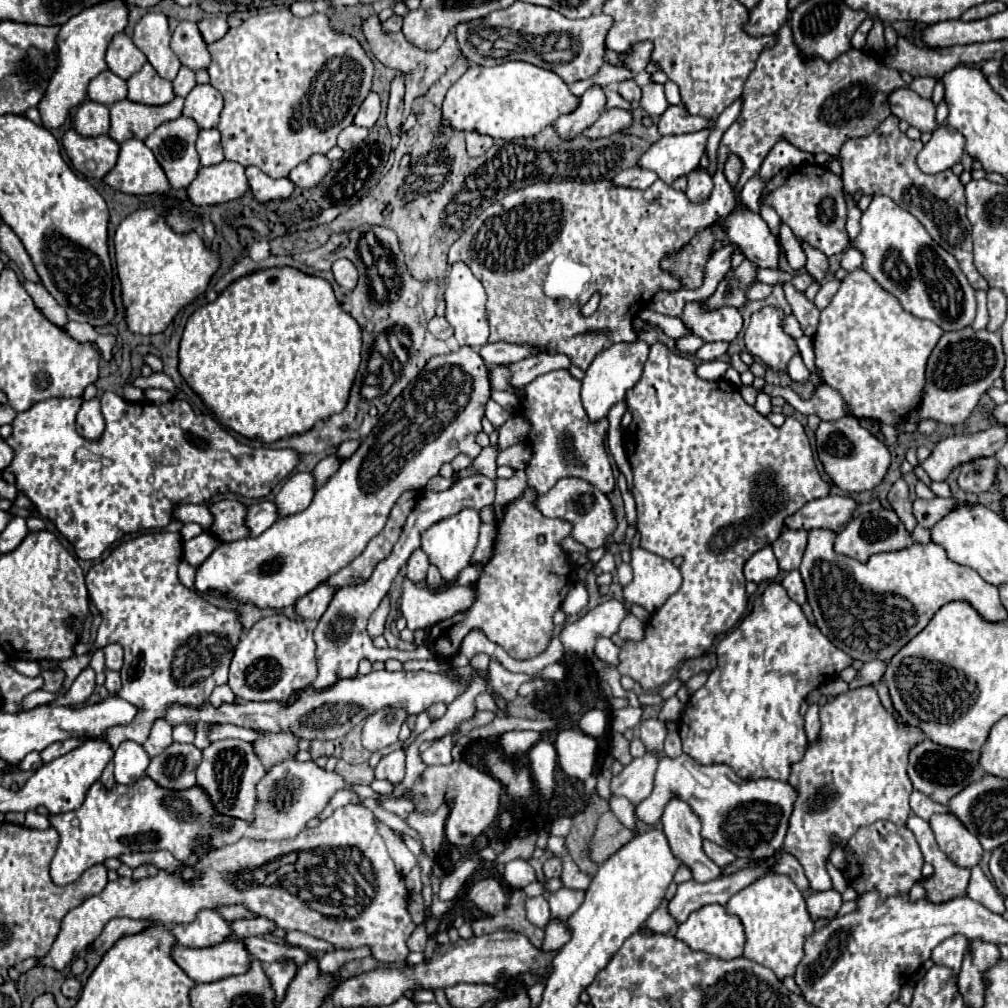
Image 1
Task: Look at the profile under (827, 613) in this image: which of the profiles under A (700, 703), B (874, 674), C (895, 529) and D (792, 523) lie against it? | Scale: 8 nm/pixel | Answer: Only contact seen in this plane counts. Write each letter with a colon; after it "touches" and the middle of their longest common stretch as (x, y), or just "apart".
A: touches (833, 643)
B: touches (875, 659)
C: touches (870, 556)
D: touches (823, 528)

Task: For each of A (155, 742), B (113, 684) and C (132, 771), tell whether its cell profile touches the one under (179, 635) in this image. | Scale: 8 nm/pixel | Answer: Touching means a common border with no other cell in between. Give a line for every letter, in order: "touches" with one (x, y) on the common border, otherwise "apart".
A: touches (151, 727)
B: touches (120, 682)
C: touches (131, 741)

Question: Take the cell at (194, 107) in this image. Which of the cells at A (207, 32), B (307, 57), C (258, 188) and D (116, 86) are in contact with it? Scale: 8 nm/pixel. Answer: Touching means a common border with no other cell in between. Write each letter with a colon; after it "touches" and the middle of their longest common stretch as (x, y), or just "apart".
A: apart
B: touches (222, 99)
C: apart
D: apart

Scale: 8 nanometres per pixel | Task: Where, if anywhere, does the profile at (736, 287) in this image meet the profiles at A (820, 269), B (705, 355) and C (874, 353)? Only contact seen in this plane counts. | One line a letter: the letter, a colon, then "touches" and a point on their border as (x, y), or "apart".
A: apart
B: apart
C: apart

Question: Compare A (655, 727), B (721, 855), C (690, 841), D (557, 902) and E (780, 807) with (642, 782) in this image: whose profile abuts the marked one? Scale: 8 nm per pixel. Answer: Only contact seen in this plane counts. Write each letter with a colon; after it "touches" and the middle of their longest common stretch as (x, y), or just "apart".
A: touches (652, 754)
B: apart
C: apart
D: apart
E: touches (653, 783)

